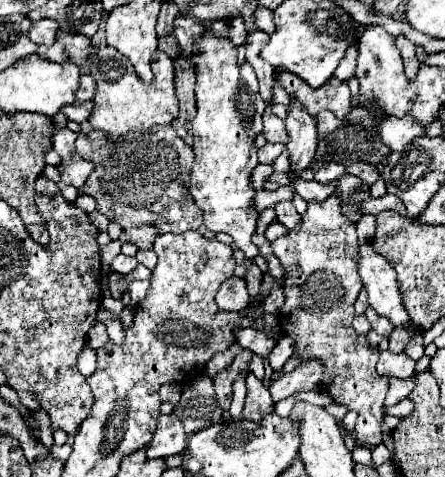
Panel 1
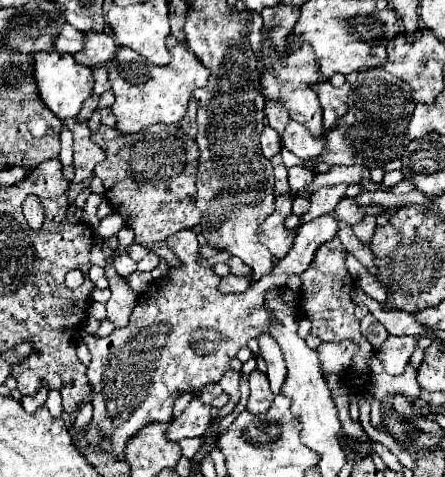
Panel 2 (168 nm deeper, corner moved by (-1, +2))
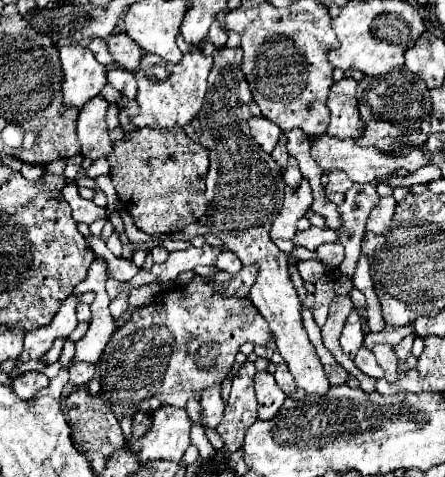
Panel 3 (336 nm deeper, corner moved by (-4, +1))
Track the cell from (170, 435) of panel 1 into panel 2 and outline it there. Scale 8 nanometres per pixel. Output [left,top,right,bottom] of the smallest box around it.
[167,399,211,441]

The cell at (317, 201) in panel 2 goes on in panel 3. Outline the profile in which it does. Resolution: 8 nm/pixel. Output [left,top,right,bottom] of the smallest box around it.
[326,170,354,194]

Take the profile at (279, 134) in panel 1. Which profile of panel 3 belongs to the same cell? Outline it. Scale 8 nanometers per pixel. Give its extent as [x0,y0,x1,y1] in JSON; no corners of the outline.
[312,134,428,182]

